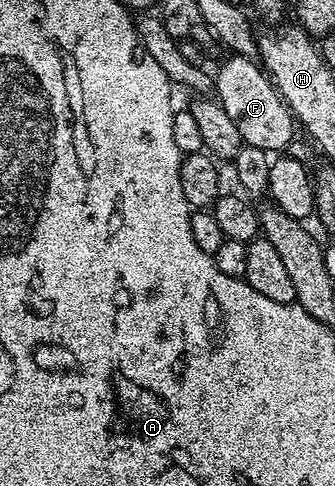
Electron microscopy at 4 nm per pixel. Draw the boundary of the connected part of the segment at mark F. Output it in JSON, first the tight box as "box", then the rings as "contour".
{"box":[216,55,296,155],"contour":[[[233,55],[227,58],[216,72],[216,99],[224,107],[224,111],[228,111],[232,123],[236,123],[236,131],[240,131],[243,142],[265,149],[271,155],[289,150],[286,148],[294,137],[296,120],[278,94],[278,88],[266,69],[258,61]]]}

